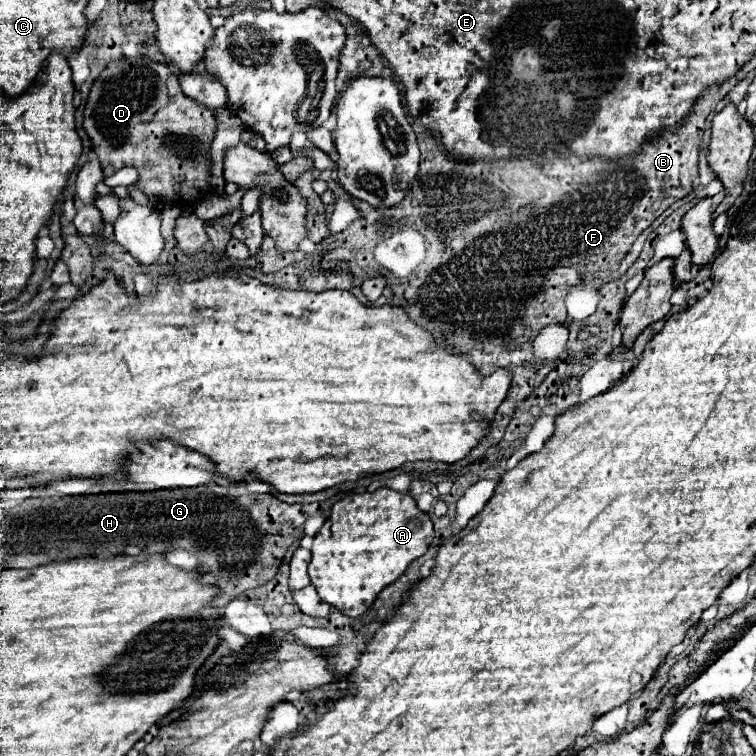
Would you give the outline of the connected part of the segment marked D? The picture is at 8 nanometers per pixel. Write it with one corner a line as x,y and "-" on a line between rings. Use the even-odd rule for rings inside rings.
144,57
112,61
92,85
84,111
84,129
92,141
106,177
114,175
114,171
126,165
136,167
140,175
140,179
134,183
136,189
148,197
154,197
156,201
174,203
178,207
192,207
212,191
210,145
216,133
216,117
210,109
194,99
188,99
180,91
178,75
166,63
156,63
154,59

